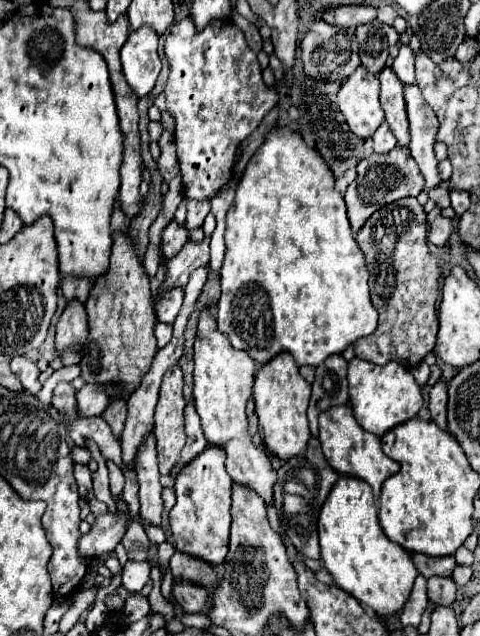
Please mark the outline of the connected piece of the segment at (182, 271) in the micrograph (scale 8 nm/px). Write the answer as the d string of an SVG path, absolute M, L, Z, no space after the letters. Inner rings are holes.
M204 239L202 243L194 243L194 241L188 241L182 251L178 255L174 255L168 263L166 263L166 275L164 275L164 281L162 281L162 287L158 289L158 293L154 295L154 305L156 301L168 291L168 289L174 289L174 287L184 287L188 283L188 277L192 271L196 271L198 267L206 267L208 261L210 261L210 255L208 255L208 241L210 239Z

